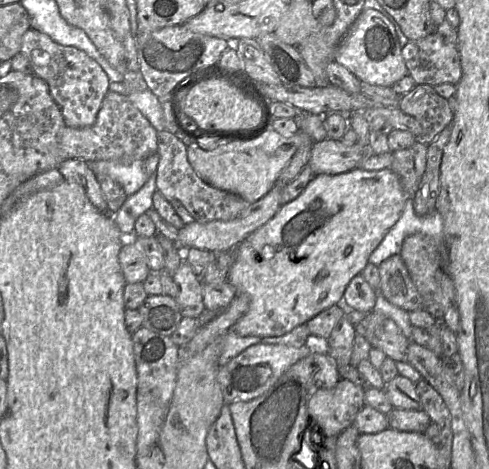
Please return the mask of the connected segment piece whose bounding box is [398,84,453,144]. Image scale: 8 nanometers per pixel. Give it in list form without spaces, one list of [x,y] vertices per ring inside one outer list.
[[[416,84],[408,93],[401,97],[398,108],[405,114],[414,117],[422,126],[422,134],[416,141],[431,143],[436,136],[453,121],[452,99],[440,96],[429,84]]]

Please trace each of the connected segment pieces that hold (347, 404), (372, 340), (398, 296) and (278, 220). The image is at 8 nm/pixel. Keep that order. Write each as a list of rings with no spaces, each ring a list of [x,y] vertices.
[[[341,379],[334,388],[319,389],[310,398],[308,413],[316,437],[314,444],[325,437],[337,437],[353,424],[356,414],[365,405],[365,391],[362,386]]]
[[[375,310],[369,312],[366,317],[355,325],[356,333],[363,336],[372,347],[380,349],[385,355],[396,362],[407,361],[407,348],[411,342],[401,331],[394,320]]]
[[[393,255],[379,265],[382,295],[393,305],[412,312],[423,309],[422,297],[400,256]]]
[[[355,168],[335,175],[316,175],[296,199],[282,205],[271,220],[252,233],[234,250],[233,263],[228,273],[227,282],[230,283],[238,293],[246,294],[250,299],[249,310],[234,325],[235,332],[242,337],[257,336],[265,338],[283,336],[291,332],[297,326],[306,324],[325,309],[333,305],[342,305],[344,292],[351,279],[362,273],[363,269],[369,263],[371,253],[398,221],[403,212],[406,199],[409,199],[409,196],[405,194],[398,176],[390,168],[373,171]]]

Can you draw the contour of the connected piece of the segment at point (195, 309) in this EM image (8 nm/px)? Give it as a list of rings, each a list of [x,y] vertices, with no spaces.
[[[184,260],[172,274],[172,278],[179,288],[175,299],[182,317],[198,319],[206,311],[201,278],[194,274],[189,263]]]

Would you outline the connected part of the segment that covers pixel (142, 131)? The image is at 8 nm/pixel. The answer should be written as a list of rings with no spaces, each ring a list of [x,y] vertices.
[[[110,91],[106,94],[96,121],[84,128],[65,126],[58,134],[64,159],[80,158],[84,161],[116,161],[124,165],[146,160],[158,151],[158,131],[133,105],[126,95]]]

